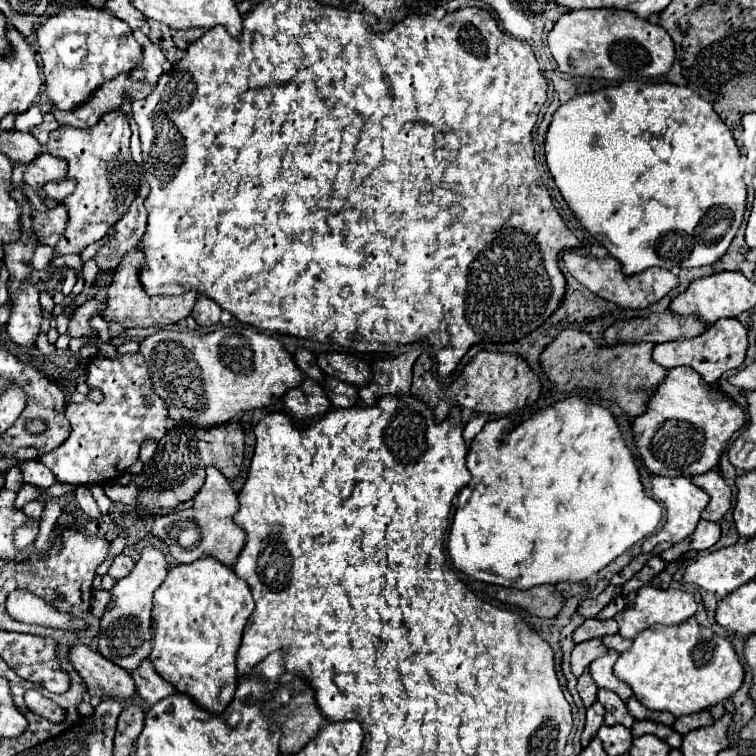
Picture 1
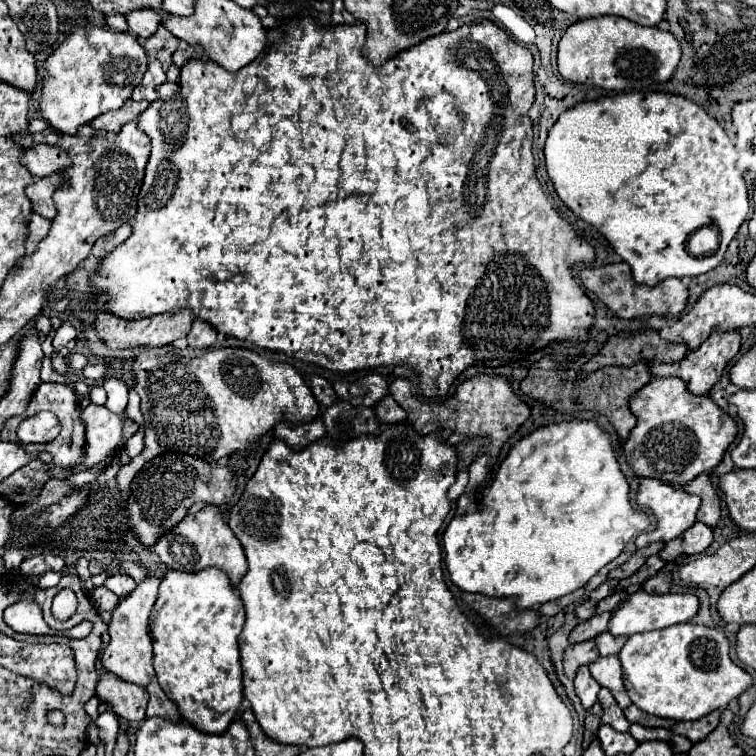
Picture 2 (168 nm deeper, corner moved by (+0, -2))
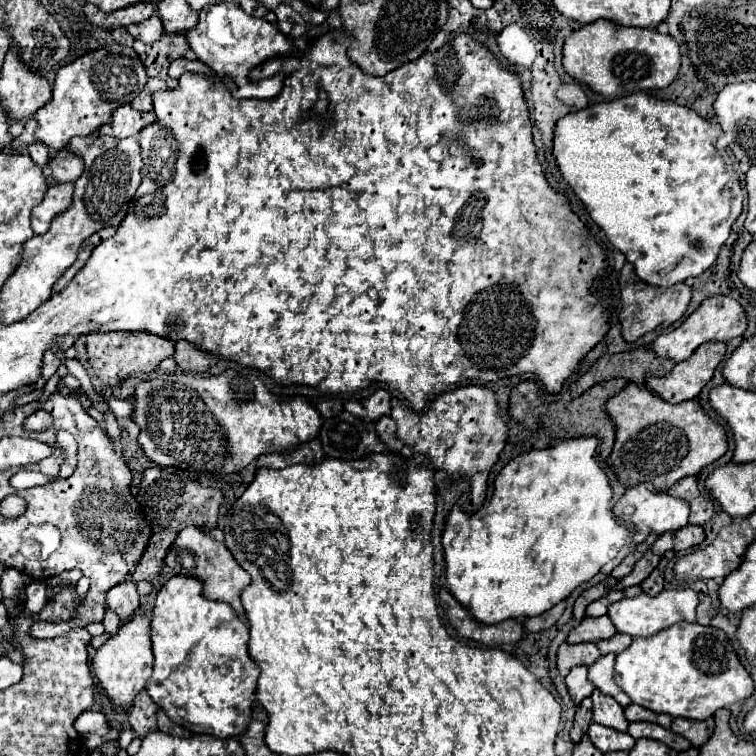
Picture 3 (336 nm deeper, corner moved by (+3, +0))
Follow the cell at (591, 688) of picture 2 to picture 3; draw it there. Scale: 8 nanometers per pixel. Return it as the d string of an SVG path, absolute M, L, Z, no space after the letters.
M573 667L569 675L565 677L565 683L567 683L569 695L573 697L575 705L579 705L585 697L591 697L595 689L593 683L587 679L587 667Z

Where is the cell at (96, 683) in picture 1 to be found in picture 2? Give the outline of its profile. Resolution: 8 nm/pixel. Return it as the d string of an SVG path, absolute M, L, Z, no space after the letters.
M102 673L96 695L112 707L112 711L126 721L142 721L146 719L146 703L148 691L144 687L134 687L130 683L122 683L122 679L112 673Z

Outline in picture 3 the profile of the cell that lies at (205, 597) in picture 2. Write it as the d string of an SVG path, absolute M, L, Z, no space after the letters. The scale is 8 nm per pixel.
M175 575L157 593L151 641L155 663L153 675L147 683L147 693L171 717L171 721L183 725L191 733L207 733L219 739L241 735L251 719L251 703L255 699L259 677L259 669L247 653L247 623L227 603L205 599L203 583L199 579Z

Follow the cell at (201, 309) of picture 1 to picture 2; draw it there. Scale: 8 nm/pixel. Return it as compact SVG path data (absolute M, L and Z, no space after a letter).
M194 321L186 341L188 341L190 349L208 349L208 347L214 347L216 333L214 333L214 329L210 329L210 325L206 325L202 321Z

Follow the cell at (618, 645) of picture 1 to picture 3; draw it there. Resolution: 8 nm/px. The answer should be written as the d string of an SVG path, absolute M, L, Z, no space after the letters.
M615 633L611 639L603 639L597 643L601 655L607 655L607 653L621 653L627 645L631 645L631 637L629 635L623 635L623 633Z

